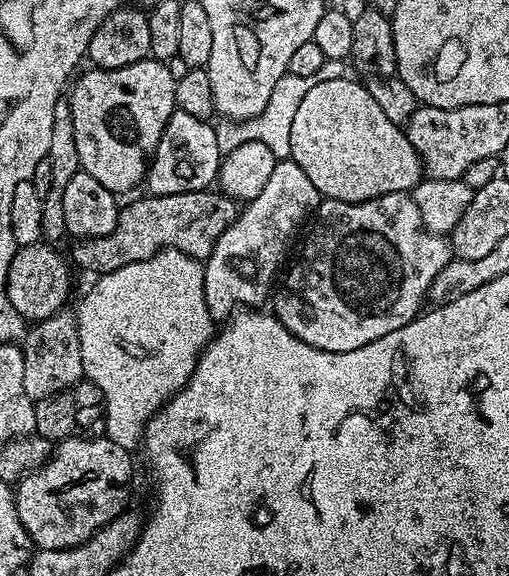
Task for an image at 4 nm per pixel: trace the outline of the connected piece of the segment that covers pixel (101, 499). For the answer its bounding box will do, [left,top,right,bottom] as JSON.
[16,437,133,551]

